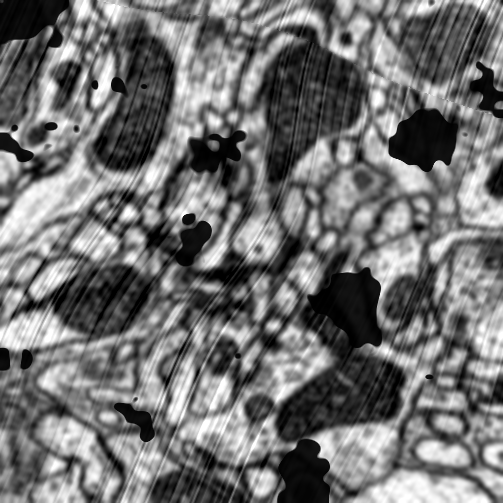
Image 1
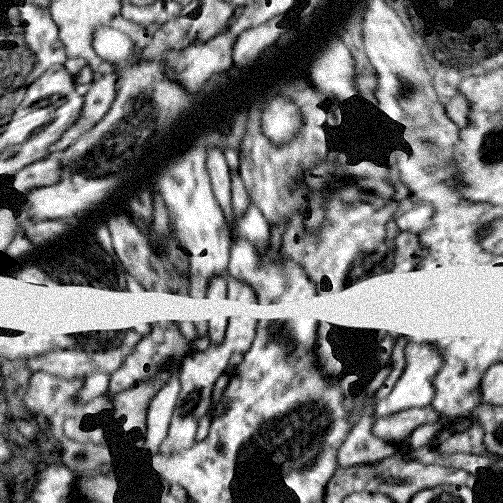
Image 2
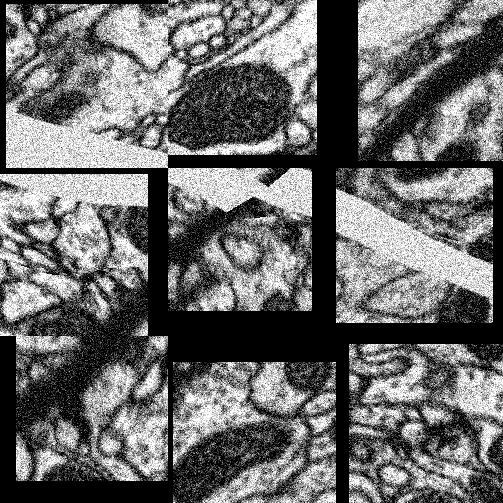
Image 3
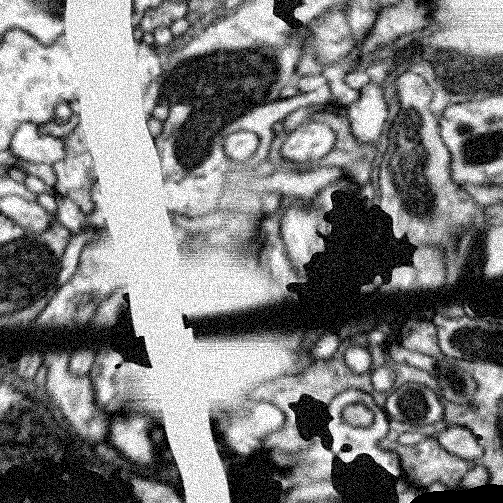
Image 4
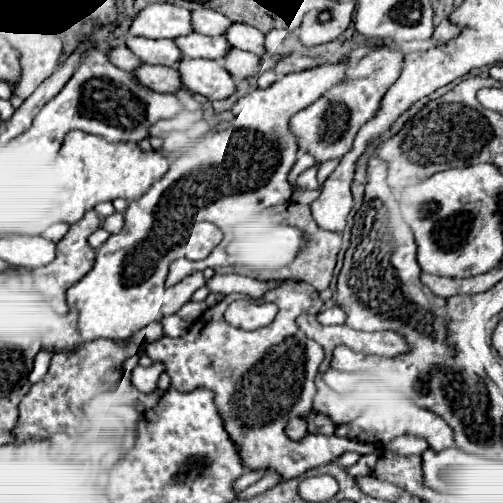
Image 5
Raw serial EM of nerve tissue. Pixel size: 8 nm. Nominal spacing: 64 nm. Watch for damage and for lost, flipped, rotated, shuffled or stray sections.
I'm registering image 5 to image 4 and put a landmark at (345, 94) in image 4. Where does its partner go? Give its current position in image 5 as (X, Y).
(303, 189)

